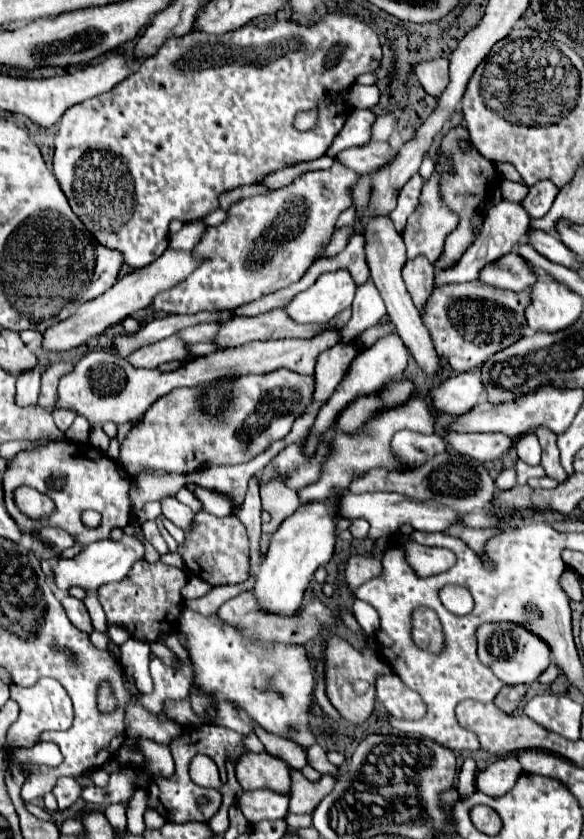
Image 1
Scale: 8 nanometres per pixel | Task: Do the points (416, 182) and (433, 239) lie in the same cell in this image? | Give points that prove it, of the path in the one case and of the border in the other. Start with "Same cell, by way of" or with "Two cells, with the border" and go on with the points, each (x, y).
Two cells, with the border (401, 233), (406, 226), (409, 216), (413, 214), (418, 206), (424, 182)

